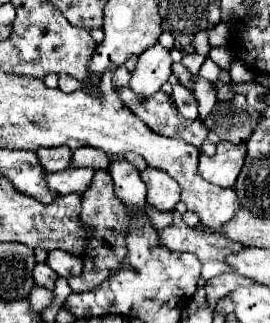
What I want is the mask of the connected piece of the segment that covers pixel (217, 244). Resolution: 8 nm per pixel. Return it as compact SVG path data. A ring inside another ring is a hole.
M176 210L172 216L174 224L164 230L158 230L158 238L164 242L166 248L198 256L198 260L202 262L202 278L206 282L222 272L230 272L224 258L242 250L244 244L236 244L218 232L190 228Z

